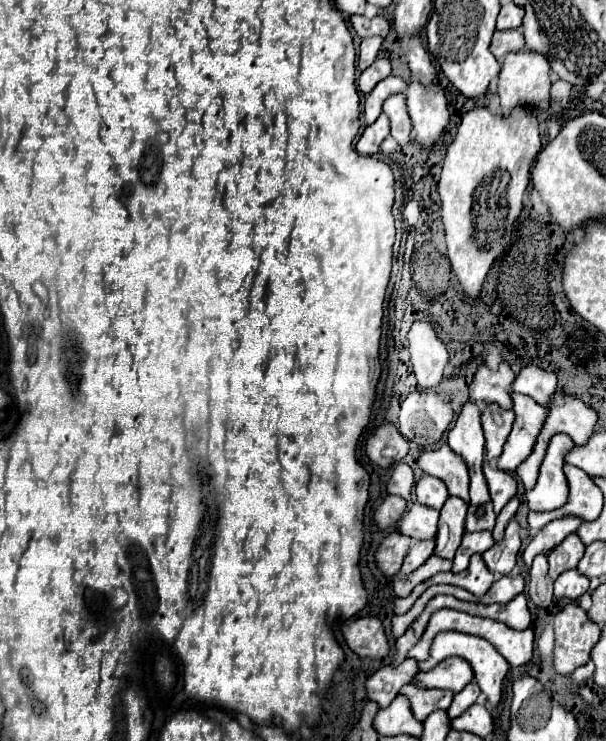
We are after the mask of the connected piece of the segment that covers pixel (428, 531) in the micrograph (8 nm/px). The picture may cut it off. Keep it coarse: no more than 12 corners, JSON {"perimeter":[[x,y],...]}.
{"perimeter":[[411,505],[395,531],[411,539],[433,539],[435,509]]}

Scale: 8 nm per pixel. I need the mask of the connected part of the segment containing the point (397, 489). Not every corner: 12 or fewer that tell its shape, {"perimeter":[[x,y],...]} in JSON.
{"perimeter":[[397,463],[387,481],[387,495],[409,497],[413,471]]}

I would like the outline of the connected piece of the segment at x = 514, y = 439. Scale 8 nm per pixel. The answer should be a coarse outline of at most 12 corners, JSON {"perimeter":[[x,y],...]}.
{"perimeter":[[511,393],[515,421],[497,469],[513,473],[533,449],[545,407]]}

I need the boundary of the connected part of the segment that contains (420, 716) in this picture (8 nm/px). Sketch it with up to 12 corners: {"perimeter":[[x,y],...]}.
{"perimeter":[[403,685],[411,713],[423,721],[437,709],[447,709],[453,693]]}

